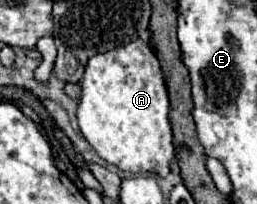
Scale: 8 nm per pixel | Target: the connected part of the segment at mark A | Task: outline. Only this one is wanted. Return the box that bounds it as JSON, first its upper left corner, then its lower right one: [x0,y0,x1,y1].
[78,40,176,178]

